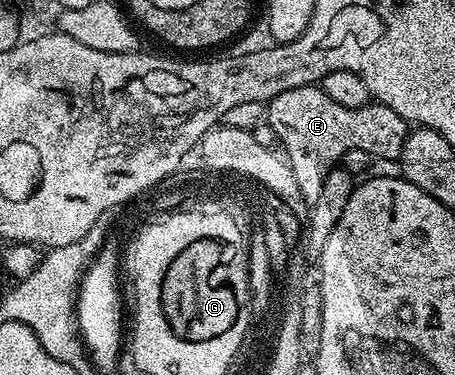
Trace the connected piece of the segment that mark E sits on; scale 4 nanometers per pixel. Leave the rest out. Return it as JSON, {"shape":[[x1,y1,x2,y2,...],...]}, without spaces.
{"shape":[[319,84,294,87,294,91,282,91,282,95,267,102,266,109,268,109,266,122,276,132,277,142,281,146,284,144,283,156,295,168,298,191,305,206,308,207,318,200,326,175,330,175,330,171,341,164,343,156,348,151,357,148,368,151,373,159,380,160,381,157,384,161,395,162,410,132,409,122,404,121,402,115,398,115,398,111,379,103,369,103,357,109,342,107,342,103,334,103,334,99,330,99,330,95,326,95,326,91,320,88]]}

